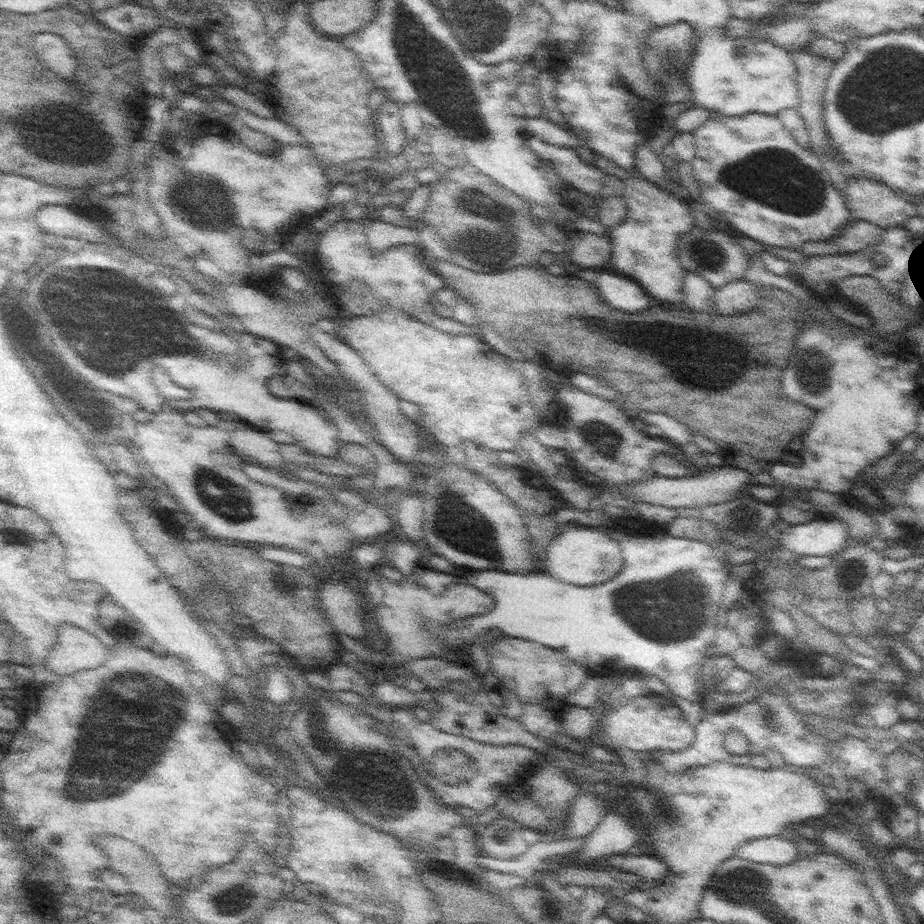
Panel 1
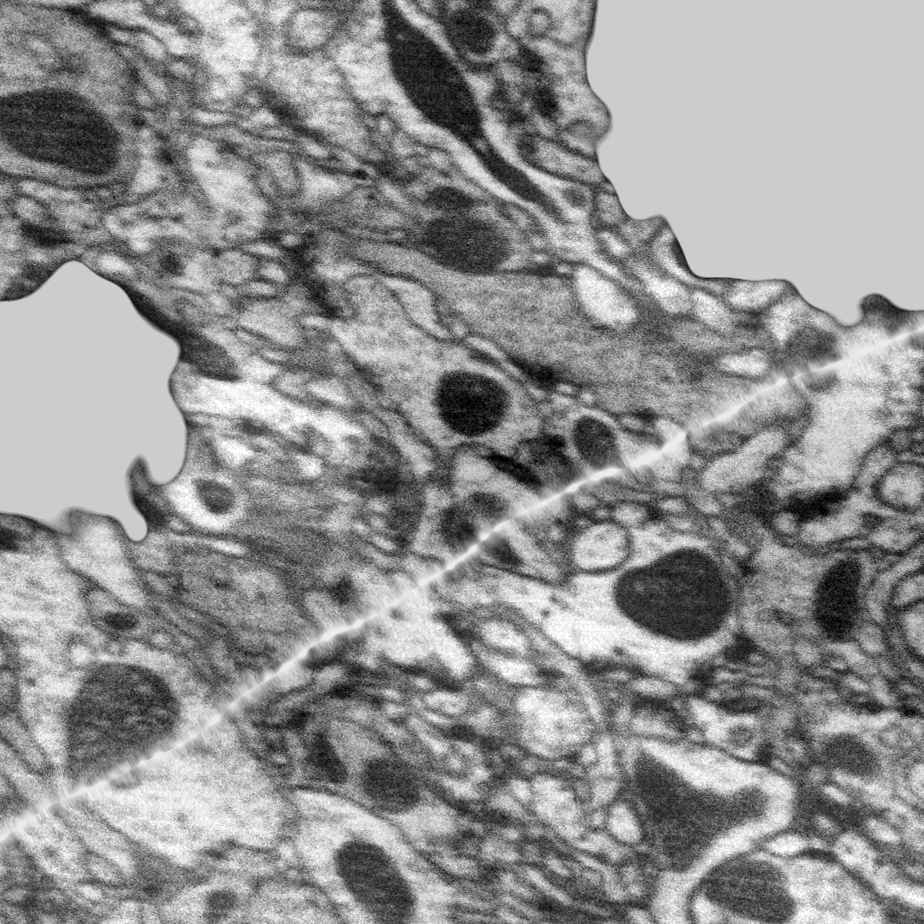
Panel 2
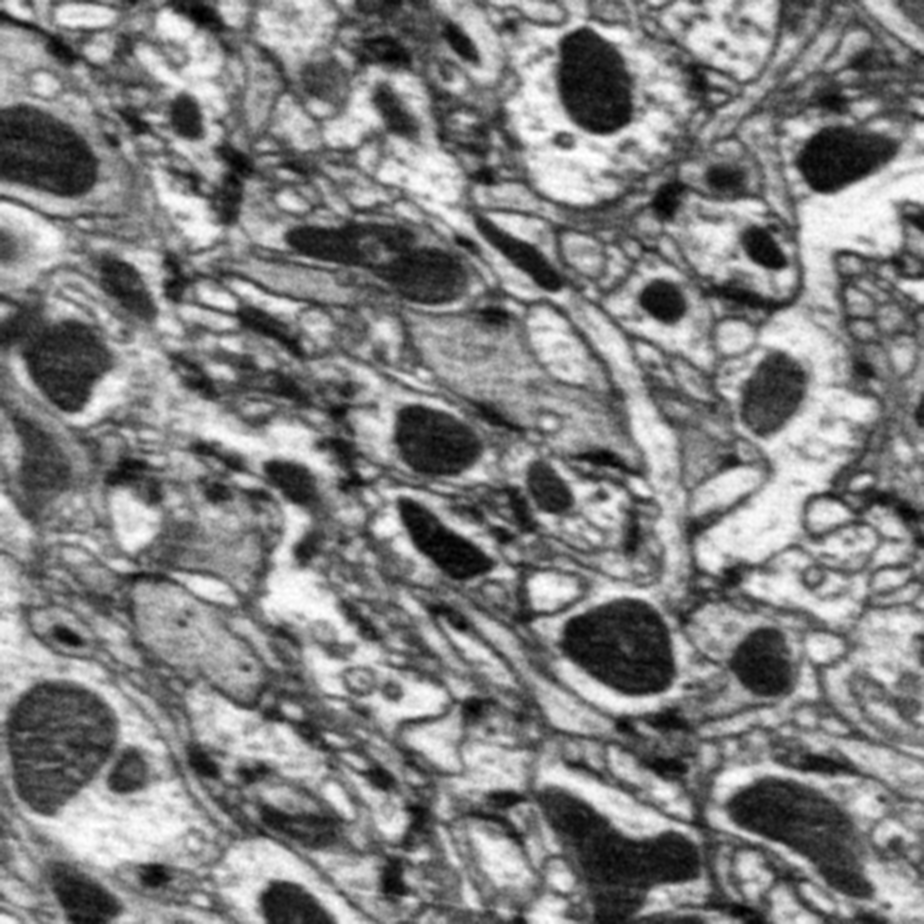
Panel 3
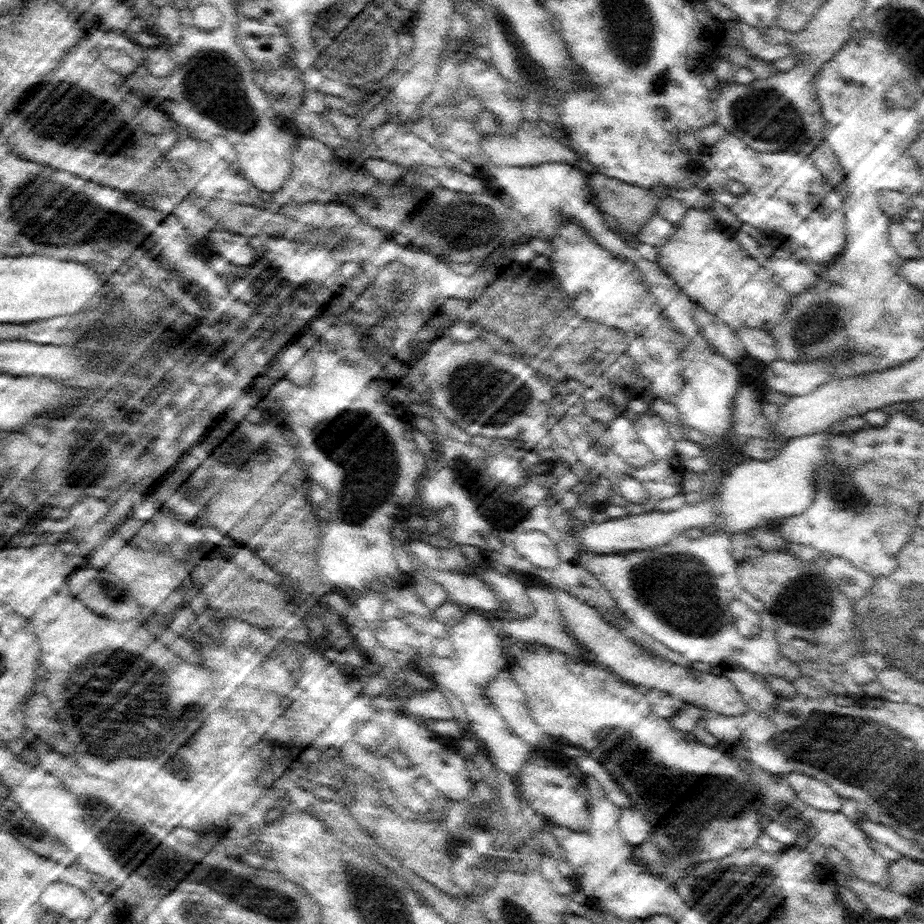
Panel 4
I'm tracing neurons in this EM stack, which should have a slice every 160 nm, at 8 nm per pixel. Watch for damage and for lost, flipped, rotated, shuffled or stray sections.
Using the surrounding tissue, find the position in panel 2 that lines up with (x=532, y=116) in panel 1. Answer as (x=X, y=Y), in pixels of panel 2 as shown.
(x=527, y=119)

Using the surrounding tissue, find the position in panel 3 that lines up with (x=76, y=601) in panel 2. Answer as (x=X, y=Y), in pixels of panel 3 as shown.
(x=26, y=626)

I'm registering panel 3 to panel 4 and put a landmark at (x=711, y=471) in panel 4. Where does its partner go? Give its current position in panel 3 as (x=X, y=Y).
(x=661, y=525)

